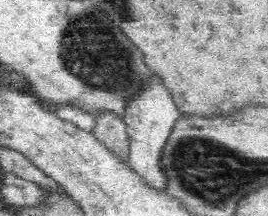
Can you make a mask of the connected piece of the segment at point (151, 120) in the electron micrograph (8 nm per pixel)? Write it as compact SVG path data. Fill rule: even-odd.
M156 76L156 80L152 80L151 84L152 86L148 84L146 90L128 106L124 115L129 136L129 159L126 163L137 176L140 176L148 188L164 192L168 188L169 179L162 167L162 152L178 120L179 113L162 80Z

